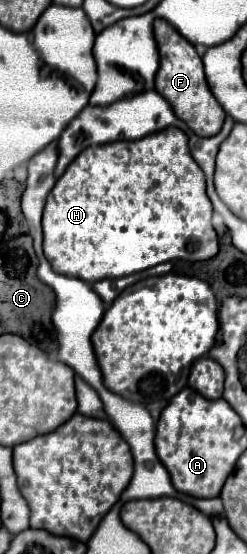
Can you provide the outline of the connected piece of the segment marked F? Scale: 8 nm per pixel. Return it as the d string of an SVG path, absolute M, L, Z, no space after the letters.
M155 19L155 39L161 53L161 67L155 77L155 89L169 101L175 115L185 121L191 131L195 131L199 137L213 137L223 127L225 111L209 91L201 57L197 55L195 47L165 19Z

